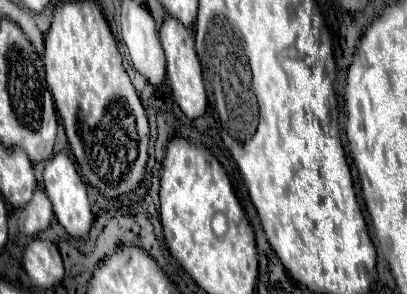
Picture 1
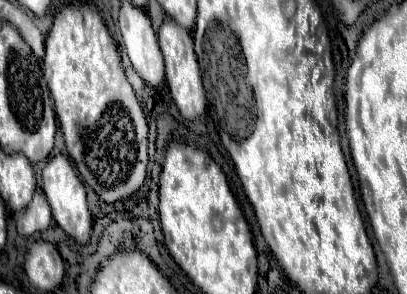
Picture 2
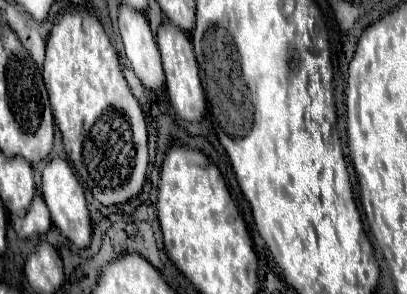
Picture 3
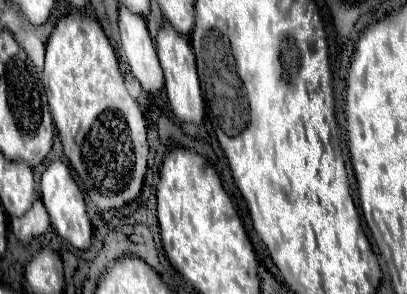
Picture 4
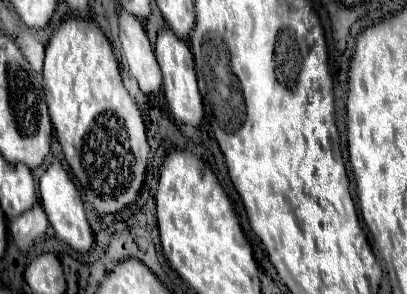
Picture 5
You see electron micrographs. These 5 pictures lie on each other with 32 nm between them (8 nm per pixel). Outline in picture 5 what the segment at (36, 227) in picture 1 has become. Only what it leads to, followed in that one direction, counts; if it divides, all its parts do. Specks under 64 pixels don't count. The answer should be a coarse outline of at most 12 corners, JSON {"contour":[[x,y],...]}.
{"contour":[[40,204],[8,222],[14,244],[28,252],[46,234]]}

